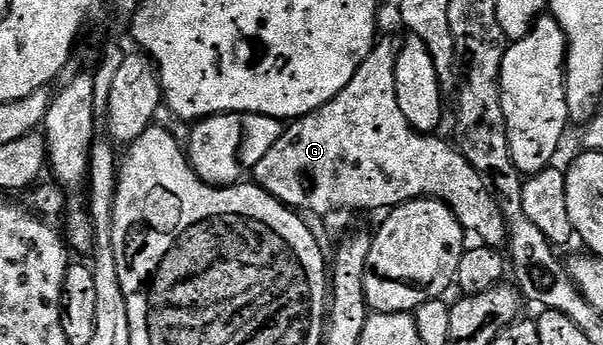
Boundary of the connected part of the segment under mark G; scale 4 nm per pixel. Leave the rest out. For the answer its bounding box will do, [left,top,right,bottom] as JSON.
[253,41,507,247]

